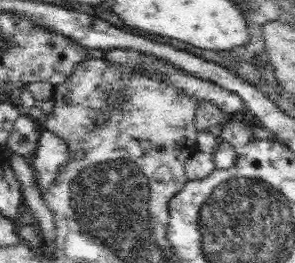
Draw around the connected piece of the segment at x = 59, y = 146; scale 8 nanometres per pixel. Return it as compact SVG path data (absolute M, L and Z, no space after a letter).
M47 129L40 134L38 149L31 156L36 185L42 191L53 184L61 167L69 160L67 143Z

